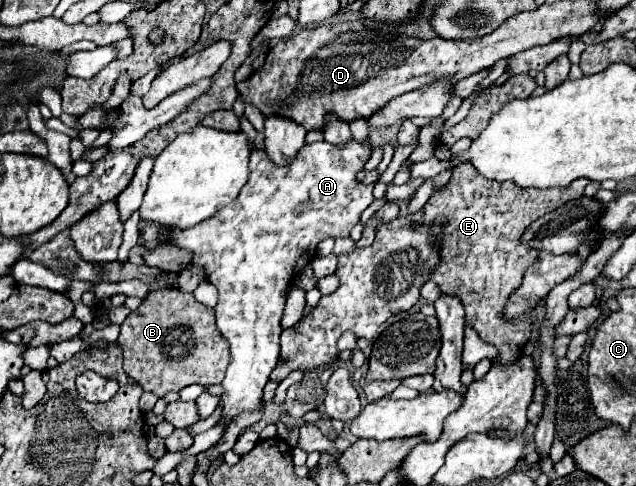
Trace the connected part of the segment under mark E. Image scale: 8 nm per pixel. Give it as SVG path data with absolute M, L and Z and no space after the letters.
M459 164L451 174L449 184L427 200L423 208L423 224L441 226L443 236L439 242L441 262L431 270L429 280L435 282L443 294L455 292L455 296L463 300L465 328L473 328L483 342L493 344L499 350L497 358L491 360L493 364L515 364L535 328L531 318L503 318L503 308L511 292L521 286L523 272L539 258L535 250L521 244L521 234L543 214L559 208L567 200L579 198L587 184L589 180L575 180L567 188L547 190L513 186L507 194L503 184L487 180L475 172L471 164Z

